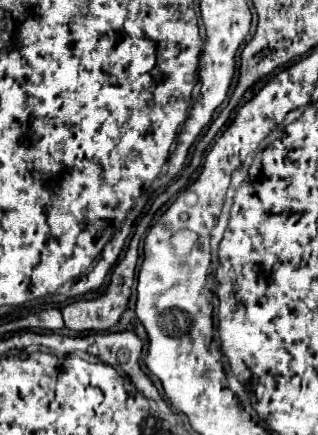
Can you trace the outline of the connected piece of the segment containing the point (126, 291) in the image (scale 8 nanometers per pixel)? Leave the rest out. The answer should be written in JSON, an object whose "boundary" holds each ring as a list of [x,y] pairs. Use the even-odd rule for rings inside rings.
{"boundary":[[[138,230],[138,234],[132,238],[124,258],[116,264],[116,268],[114,268],[114,272],[110,276],[110,284],[106,288],[106,294],[102,294],[100,298],[94,298],[94,300],[78,300],[78,302],[72,302],[72,304],[62,308],[62,316],[64,316],[66,328],[70,328],[74,332],[90,332],[90,330],[104,332],[104,330],[110,330],[112,326],[118,324],[122,312],[128,306],[128,298],[130,298],[130,292],[132,292],[134,270],[136,270],[136,264],[138,264],[138,244],[140,244],[140,238],[142,238],[142,230]]]}

